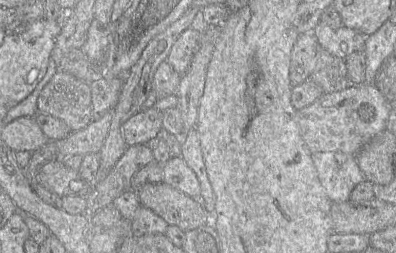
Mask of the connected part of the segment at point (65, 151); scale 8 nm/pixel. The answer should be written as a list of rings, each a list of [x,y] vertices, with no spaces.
[[[110,109],[99,120],[58,140],[58,159],[55,160],[62,162],[72,155],[98,154],[108,134],[113,110]]]

